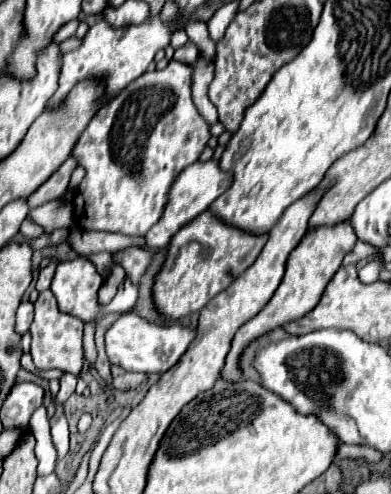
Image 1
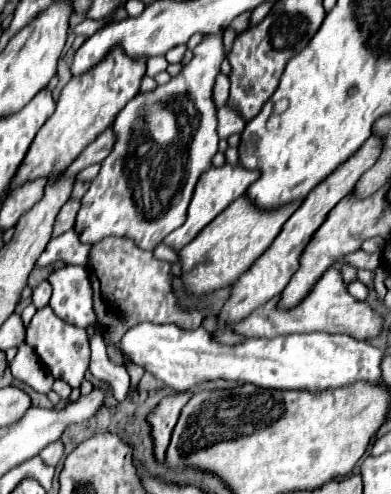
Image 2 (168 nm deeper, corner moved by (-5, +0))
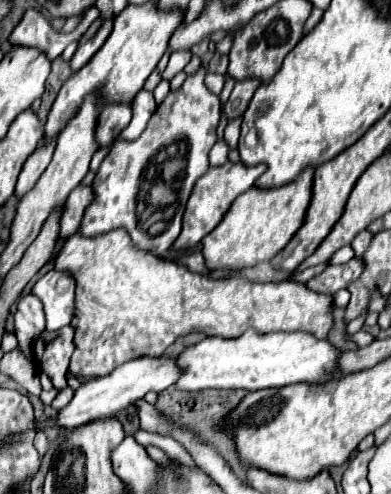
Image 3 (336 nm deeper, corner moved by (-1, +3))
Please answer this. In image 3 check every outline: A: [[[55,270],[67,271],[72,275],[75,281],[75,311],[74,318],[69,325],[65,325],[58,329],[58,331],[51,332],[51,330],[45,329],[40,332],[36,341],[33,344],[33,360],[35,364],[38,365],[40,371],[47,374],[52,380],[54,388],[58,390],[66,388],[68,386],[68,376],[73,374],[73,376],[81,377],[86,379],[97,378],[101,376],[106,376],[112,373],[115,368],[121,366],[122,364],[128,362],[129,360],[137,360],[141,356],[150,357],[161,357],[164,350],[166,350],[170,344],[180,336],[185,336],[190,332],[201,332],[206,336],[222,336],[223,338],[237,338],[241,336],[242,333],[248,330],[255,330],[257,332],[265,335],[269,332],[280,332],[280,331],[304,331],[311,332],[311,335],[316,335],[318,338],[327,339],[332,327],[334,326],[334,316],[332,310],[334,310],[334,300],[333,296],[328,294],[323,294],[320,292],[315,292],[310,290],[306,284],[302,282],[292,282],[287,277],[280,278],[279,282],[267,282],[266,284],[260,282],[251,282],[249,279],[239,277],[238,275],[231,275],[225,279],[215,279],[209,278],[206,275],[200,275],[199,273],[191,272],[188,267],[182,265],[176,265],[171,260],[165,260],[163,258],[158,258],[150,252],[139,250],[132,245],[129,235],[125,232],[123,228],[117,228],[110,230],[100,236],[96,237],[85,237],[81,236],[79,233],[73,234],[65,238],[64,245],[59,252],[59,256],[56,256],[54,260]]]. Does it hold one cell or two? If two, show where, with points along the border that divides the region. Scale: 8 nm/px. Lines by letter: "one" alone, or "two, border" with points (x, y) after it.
A: two, border (70, 323), (74, 329), (74, 348), (68, 364), (68, 371), (70, 373)

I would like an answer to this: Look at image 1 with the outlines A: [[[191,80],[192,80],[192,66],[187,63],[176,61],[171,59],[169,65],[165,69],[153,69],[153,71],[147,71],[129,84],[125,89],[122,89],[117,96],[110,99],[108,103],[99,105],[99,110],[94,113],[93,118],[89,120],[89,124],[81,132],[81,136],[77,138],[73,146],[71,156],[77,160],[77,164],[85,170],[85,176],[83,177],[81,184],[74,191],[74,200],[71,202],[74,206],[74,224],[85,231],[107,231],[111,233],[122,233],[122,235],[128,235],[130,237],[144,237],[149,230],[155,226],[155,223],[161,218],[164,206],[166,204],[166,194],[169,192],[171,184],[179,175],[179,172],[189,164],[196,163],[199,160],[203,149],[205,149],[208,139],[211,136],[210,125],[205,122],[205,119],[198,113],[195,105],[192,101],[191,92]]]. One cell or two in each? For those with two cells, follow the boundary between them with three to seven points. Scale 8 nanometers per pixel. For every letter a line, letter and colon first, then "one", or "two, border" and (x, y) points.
A: one

